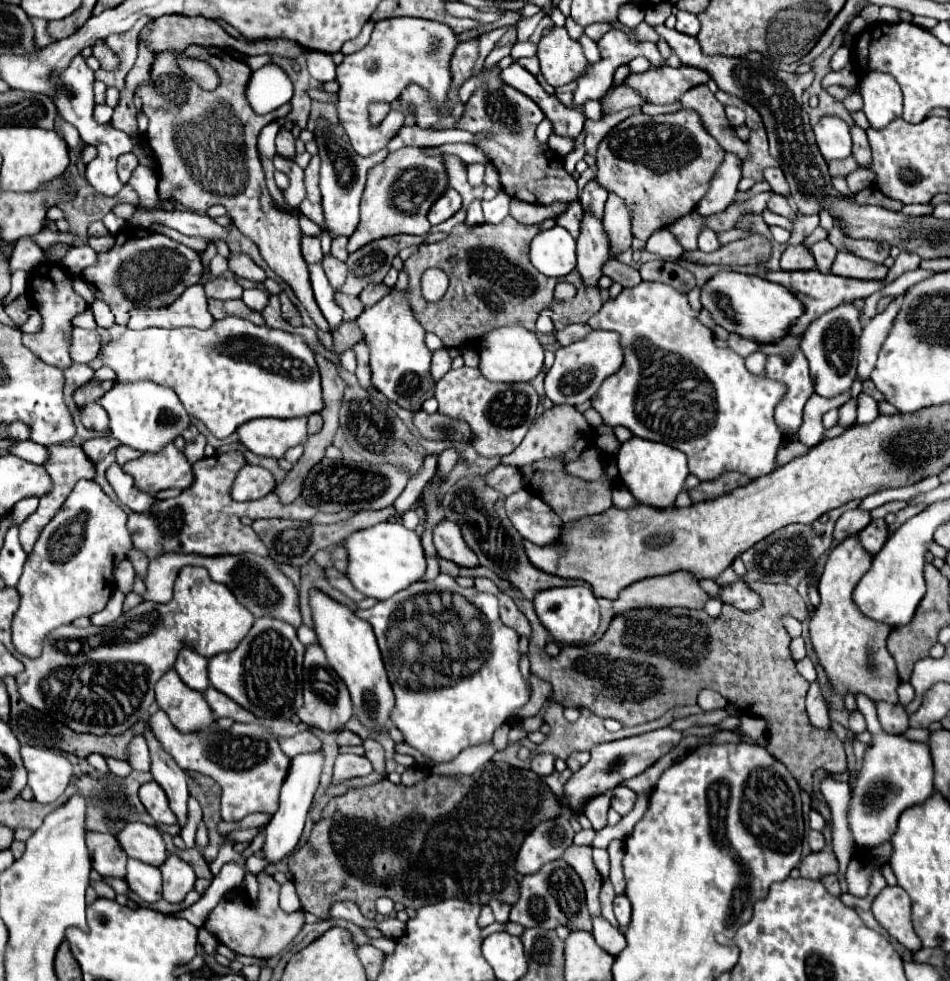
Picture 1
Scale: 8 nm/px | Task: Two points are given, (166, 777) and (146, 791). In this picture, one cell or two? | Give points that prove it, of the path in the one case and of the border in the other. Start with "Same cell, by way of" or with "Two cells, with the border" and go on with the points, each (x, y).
Two cells, with the border (153, 781), (156, 781), (166, 793), (170, 808), (177, 818), (176, 824)

